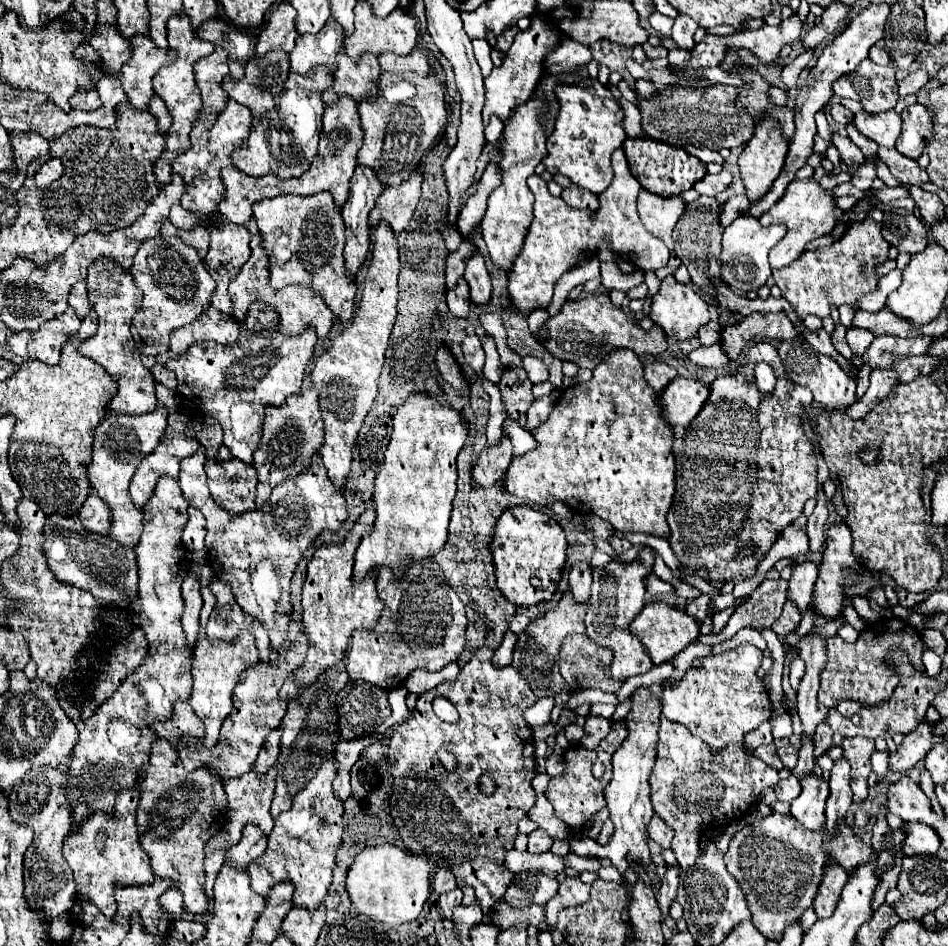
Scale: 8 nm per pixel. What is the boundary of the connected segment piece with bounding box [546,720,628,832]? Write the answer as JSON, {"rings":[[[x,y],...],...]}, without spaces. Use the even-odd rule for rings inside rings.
{"rings":[[[624,720],[617,722],[615,727],[610,731],[607,737],[600,743],[596,750],[586,750],[584,746],[572,746],[564,752],[564,772],[556,778],[550,778],[550,784],[546,788],[546,798],[550,800],[550,804],[554,806],[556,816],[570,828],[570,832],[580,832],[586,822],[600,810],[606,806],[604,802],[604,788],[610,782],[612,776],[611,757],[614,752],[621,746],[622,742],[627,738],[628,731]],[[594,762],[602,762],[604,764],[604,776],[602,778],[594,778],[590,768]]]}

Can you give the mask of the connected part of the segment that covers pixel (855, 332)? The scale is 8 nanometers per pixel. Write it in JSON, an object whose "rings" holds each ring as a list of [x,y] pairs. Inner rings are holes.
{"rings":[[[848,328],[846,330],[846,340],[848,340],[848,346],[852,348],[852,352],[856,356],[862,356],[868,350],[868,346],[872,344],[874,334],[866,332],[866,330],[860,330],[860,328]]]}

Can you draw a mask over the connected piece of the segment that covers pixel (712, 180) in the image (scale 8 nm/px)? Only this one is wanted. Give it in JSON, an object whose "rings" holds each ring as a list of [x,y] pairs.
{"rings":[[[724,168],[724,170],[722,170],[720,174],[716,174],[716,176],[706,174],[704,180],[700,180],[698,184],[694,184],[694,188],[696,188],[700,194],[704,194],[704,196],[716,196],[718,192],[722,192],[722,190],[726,190],[726,188],[730,186],[732,178],[734,178],[732,170],[730,170],[730,168]]]}

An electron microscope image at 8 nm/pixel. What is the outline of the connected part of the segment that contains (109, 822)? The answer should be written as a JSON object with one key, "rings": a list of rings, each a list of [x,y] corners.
{"rings":[[[138,780],[132,788],[120,790],[114,802],[114,814],[94,812],[88,816],[82,826],[64,840],[64,858],[74,870],[76,892],[84,900],[94,902],[104,916],[114,916],[116,900],[114,890],[116,886],[134,886],[134,884],[148,884],[154,880],[150,868],[150,856],[144,852],[140,844],[140,834],[136,830],[136,808],[140,800],[140,786]]]}

